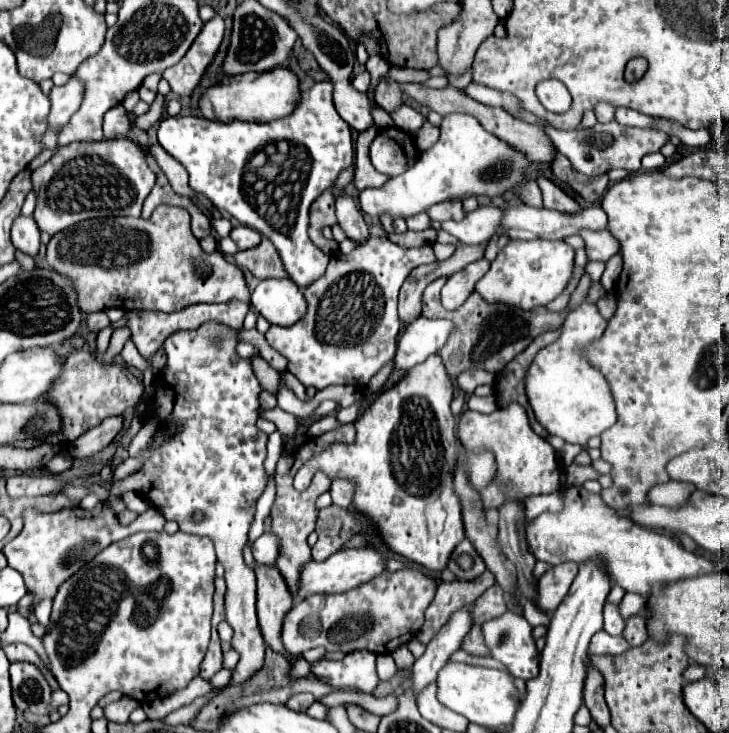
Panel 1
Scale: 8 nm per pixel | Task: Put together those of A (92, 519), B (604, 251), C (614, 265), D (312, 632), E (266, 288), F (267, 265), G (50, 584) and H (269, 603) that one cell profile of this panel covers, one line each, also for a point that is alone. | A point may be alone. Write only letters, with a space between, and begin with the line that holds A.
A G
B
C
D
E
F
H

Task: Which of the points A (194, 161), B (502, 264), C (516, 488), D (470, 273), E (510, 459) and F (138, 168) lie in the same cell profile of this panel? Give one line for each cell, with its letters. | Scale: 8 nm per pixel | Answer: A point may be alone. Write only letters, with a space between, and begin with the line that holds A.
A
B
C E
D
F

